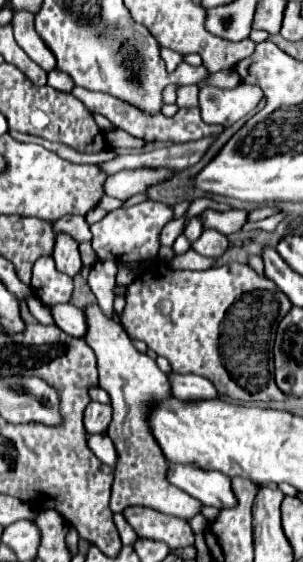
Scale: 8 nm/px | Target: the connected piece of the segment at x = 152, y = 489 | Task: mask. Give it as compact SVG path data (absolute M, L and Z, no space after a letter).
M90 304L84 308L88 330L86 330L86 344L94 350L98 360L98 374L100 374L100 388L104 388L112 398L114 418L108 426L108 436L112 438L118 454L118 462L114 466L114 484L112 484L112 500L110 508L114 512L122 512L128 506L148 506L164 514L172 514L184 520L190 520L194 514L200 512L202 504L196 498L184 494L180 488L170 486L166 480L168 462L150 434L148 428L148 412L150 400L162 400L170 394L170 384L166 374L156 366L152 358L138 352L124 332L120 324L110 320L102 314L100 306Z

